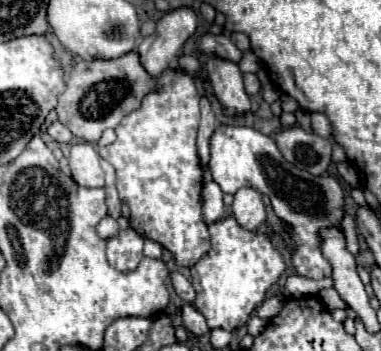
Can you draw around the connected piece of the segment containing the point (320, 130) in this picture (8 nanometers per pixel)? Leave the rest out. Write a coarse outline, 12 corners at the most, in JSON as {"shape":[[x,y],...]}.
{"shape":[[311,114],[311,128],[317,136],[331,136],[325,114]]}

